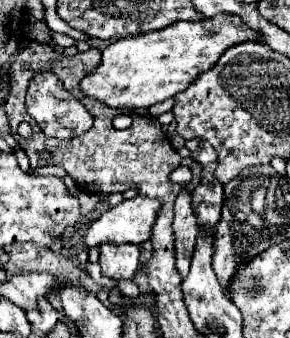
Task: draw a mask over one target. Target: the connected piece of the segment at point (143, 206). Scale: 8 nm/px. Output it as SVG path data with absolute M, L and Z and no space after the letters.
M135 196L123 200L115 208L103 212L99 220L93 220L83 236L85 248L99 248L103 242L111 244L141 244L149 240L151 226L161 204L147 196Z

